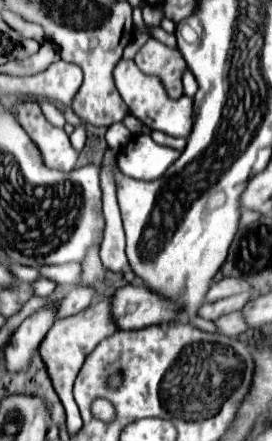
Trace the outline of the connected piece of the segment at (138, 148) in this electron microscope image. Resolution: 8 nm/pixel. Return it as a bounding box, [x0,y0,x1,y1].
[118,135,180,181]

